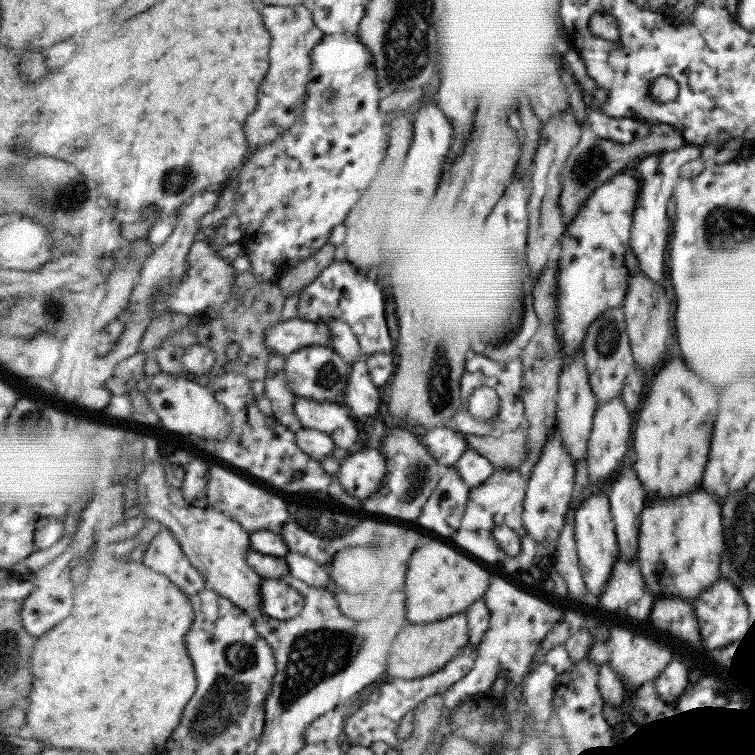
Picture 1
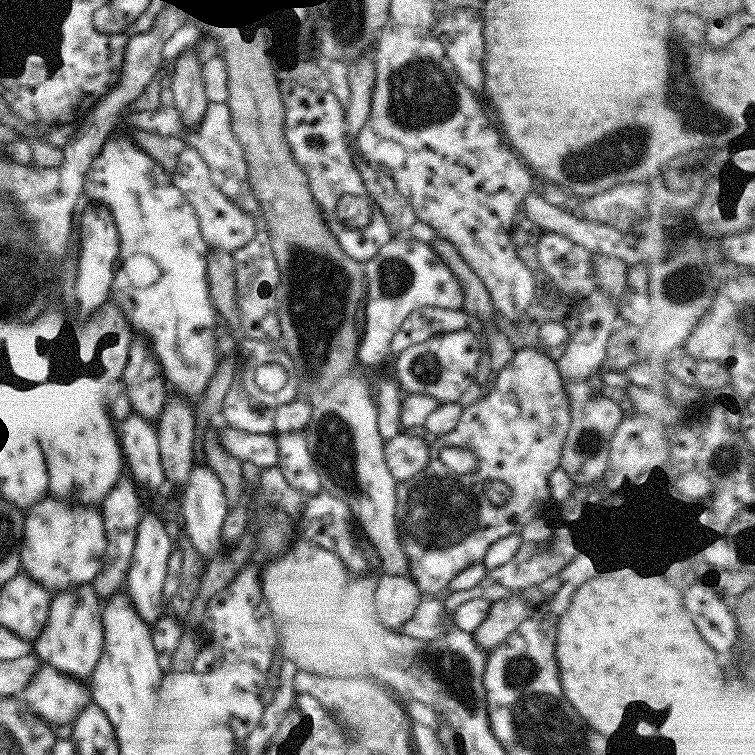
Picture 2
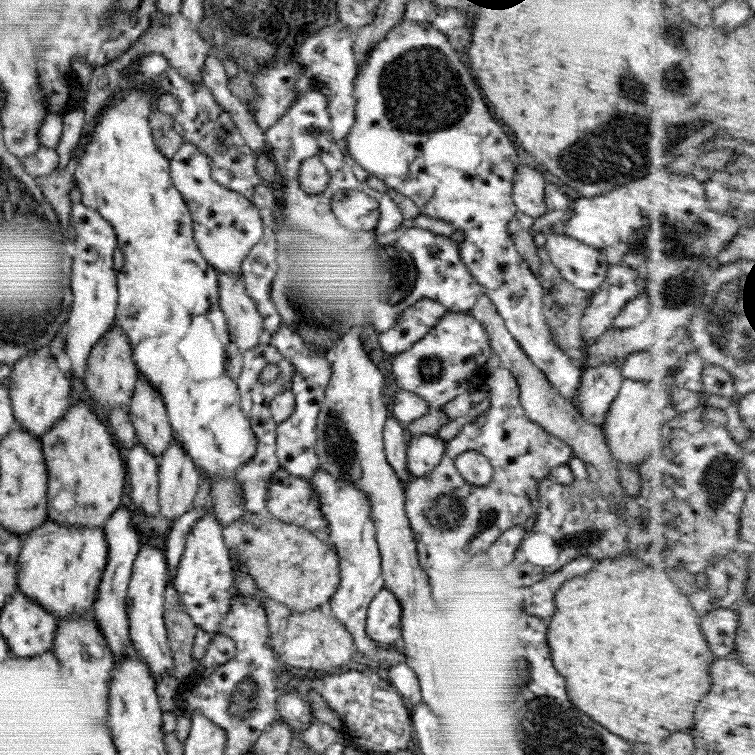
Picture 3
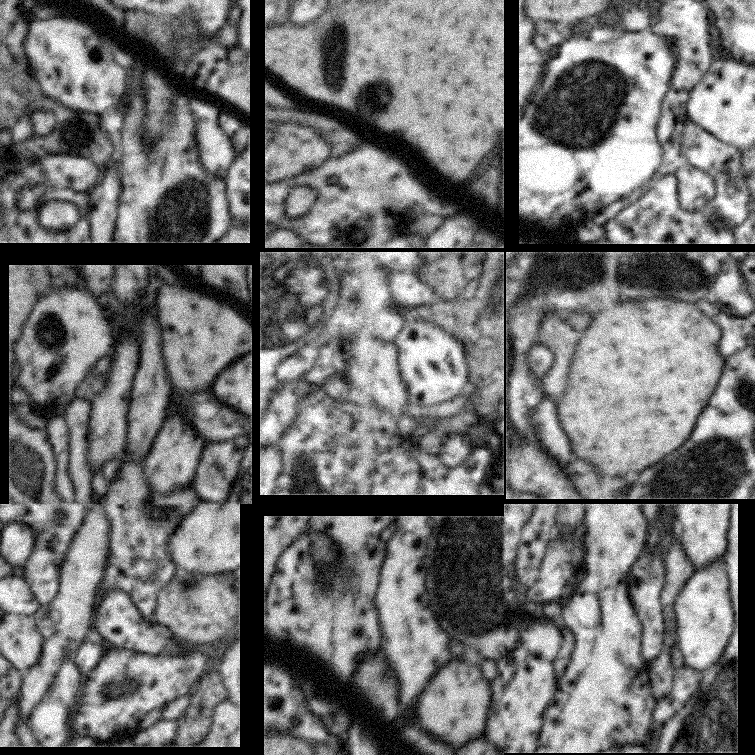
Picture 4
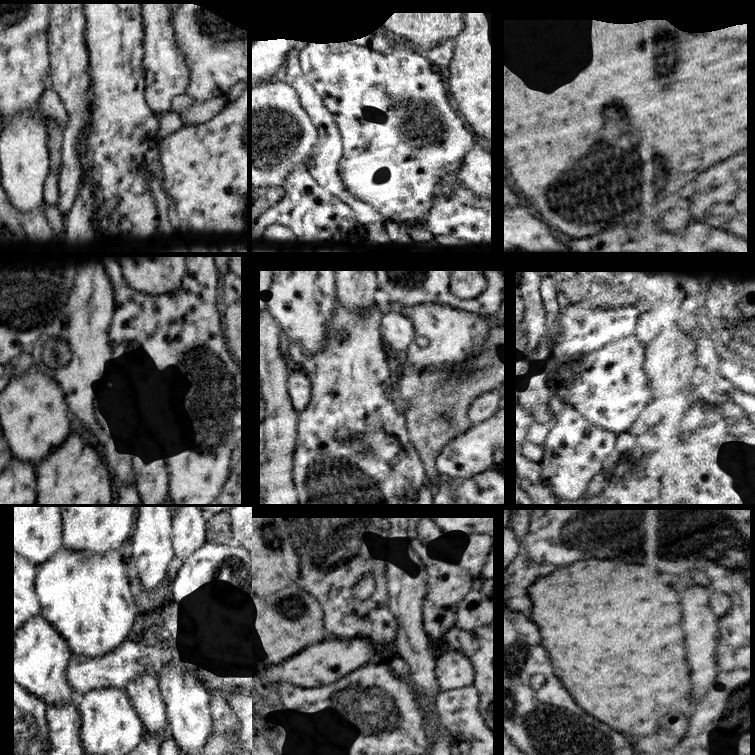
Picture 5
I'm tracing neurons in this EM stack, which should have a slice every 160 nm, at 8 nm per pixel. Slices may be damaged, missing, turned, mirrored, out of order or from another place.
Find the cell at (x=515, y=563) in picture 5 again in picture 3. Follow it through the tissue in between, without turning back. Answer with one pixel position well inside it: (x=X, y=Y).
(x=534, y=600)

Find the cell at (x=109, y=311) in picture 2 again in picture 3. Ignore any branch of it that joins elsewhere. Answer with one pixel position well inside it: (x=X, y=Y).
(x=110, y=375)

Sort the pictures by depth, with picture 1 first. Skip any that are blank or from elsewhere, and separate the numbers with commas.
1, 2, 3, 4, 5

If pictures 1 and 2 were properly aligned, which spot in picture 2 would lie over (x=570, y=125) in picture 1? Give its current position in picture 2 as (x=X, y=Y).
(x=182, y=119)

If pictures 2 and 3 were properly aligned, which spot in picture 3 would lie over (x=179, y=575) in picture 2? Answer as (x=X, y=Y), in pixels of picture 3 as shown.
(x=179, y=575)

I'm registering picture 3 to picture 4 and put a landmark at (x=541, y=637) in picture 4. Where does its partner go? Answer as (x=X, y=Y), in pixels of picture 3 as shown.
(x=189, y=126)

